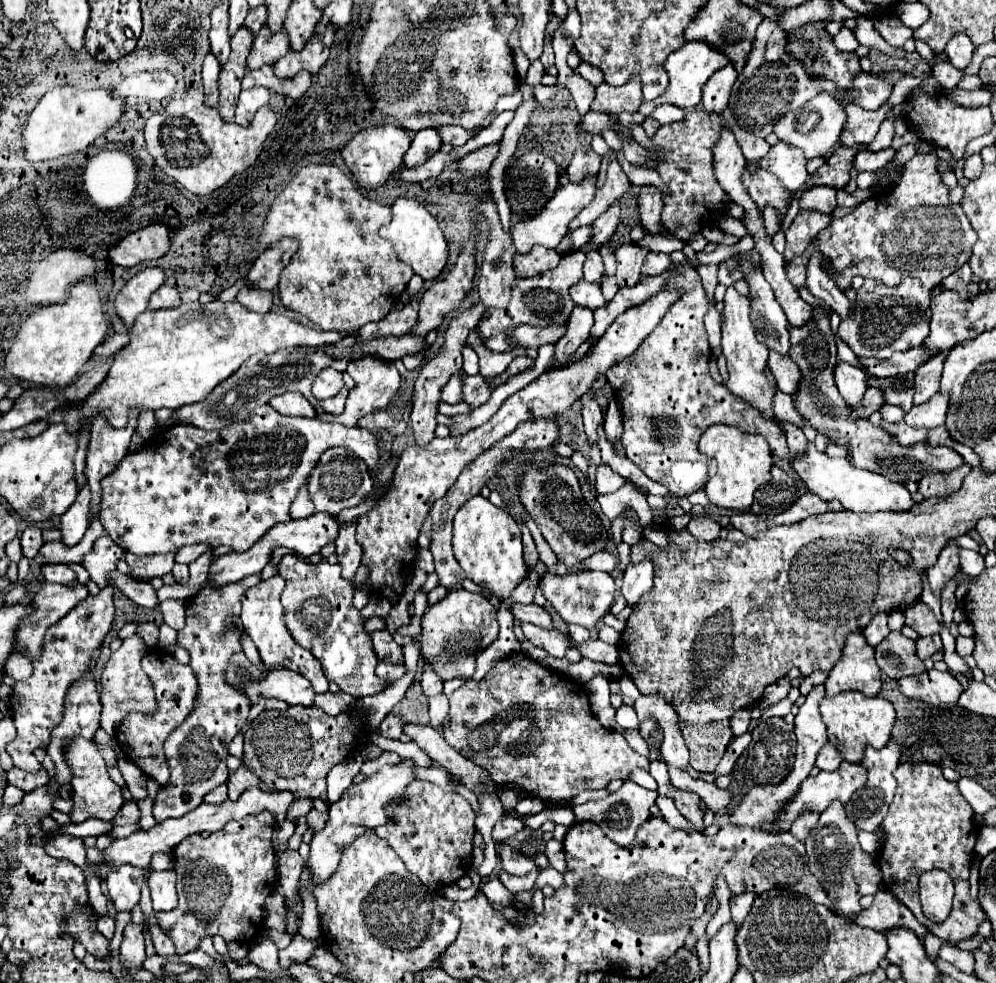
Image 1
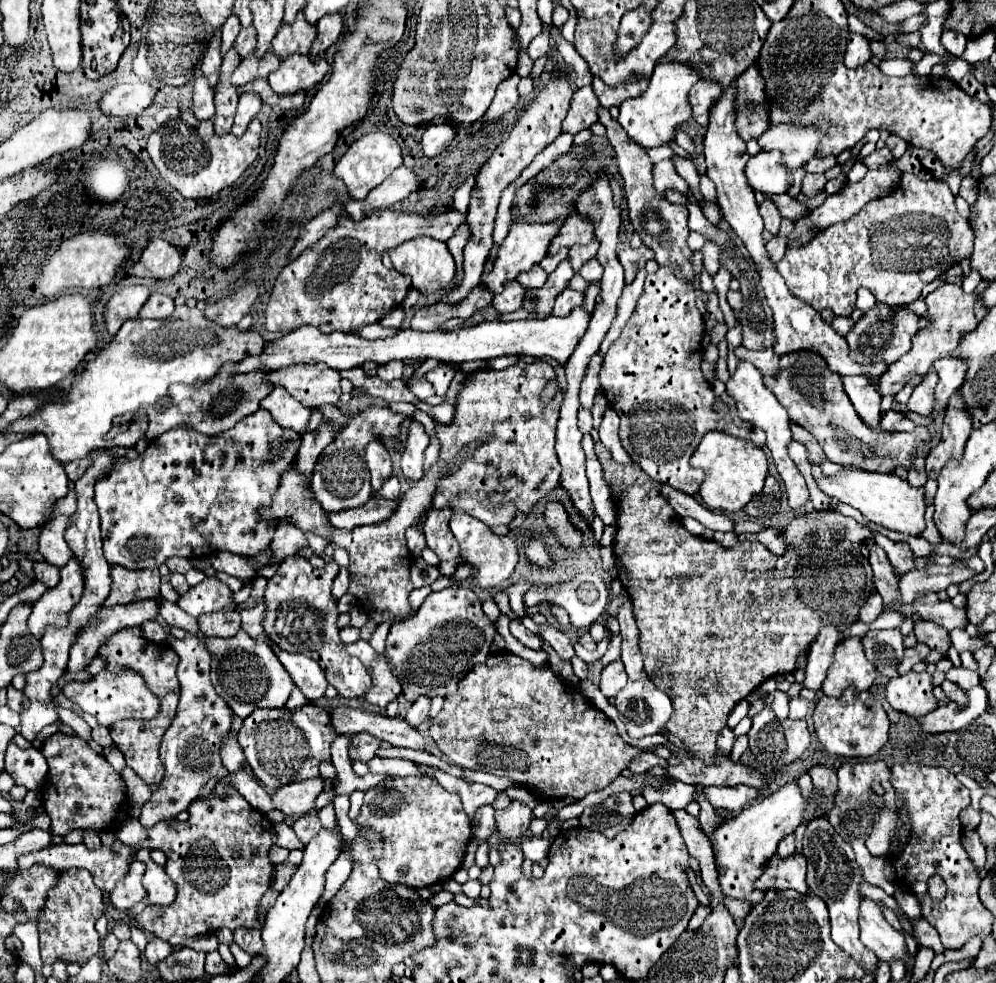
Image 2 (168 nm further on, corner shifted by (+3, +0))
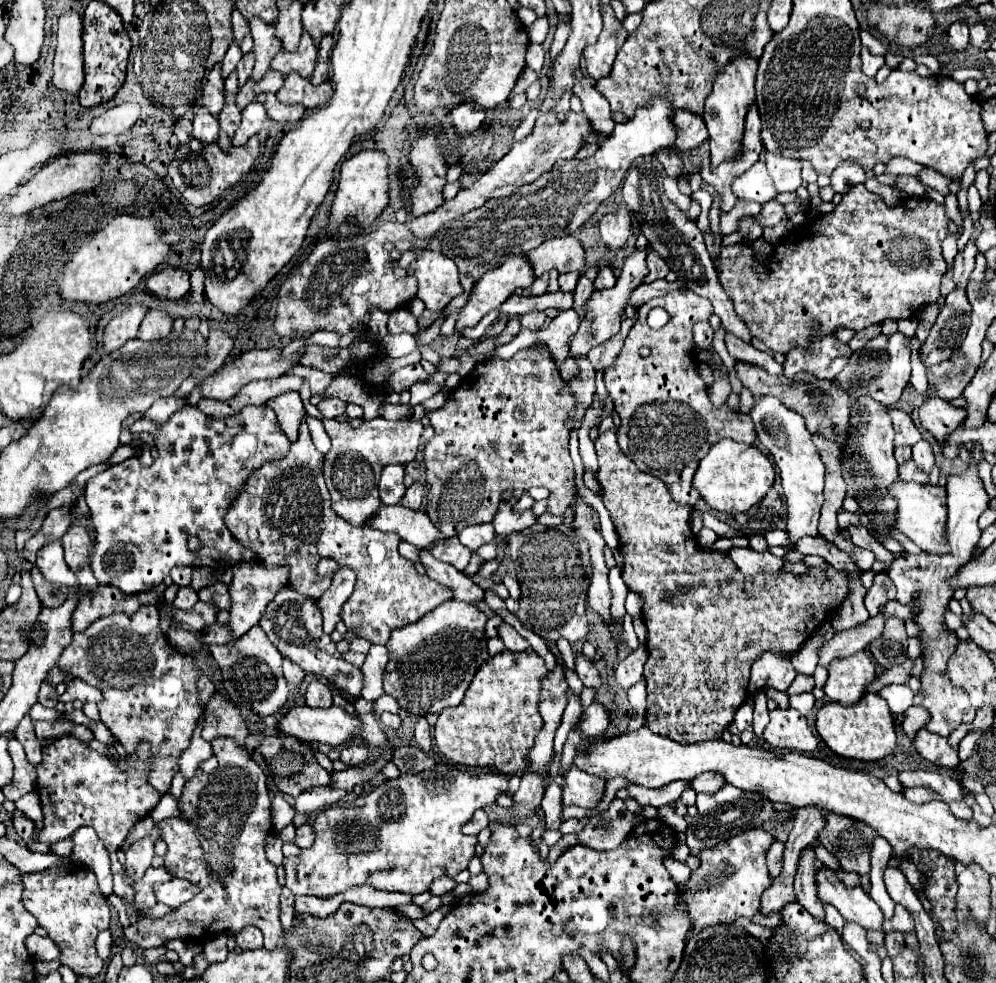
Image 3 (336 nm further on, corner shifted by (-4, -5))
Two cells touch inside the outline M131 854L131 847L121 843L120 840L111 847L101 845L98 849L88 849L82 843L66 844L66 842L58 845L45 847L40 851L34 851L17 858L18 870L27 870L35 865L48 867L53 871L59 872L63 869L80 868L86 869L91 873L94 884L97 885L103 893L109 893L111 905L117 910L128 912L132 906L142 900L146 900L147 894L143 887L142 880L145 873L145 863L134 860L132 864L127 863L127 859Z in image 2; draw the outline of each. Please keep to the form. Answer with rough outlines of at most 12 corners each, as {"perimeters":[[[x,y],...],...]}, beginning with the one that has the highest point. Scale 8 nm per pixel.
{"perimeters":[[[82,843],[19,855],[18,870],[86,869],[103,893],[125,877],[131,847]],[[134,860],[109,893],[113,907],[128,912],[146,900],[145,863]]]}

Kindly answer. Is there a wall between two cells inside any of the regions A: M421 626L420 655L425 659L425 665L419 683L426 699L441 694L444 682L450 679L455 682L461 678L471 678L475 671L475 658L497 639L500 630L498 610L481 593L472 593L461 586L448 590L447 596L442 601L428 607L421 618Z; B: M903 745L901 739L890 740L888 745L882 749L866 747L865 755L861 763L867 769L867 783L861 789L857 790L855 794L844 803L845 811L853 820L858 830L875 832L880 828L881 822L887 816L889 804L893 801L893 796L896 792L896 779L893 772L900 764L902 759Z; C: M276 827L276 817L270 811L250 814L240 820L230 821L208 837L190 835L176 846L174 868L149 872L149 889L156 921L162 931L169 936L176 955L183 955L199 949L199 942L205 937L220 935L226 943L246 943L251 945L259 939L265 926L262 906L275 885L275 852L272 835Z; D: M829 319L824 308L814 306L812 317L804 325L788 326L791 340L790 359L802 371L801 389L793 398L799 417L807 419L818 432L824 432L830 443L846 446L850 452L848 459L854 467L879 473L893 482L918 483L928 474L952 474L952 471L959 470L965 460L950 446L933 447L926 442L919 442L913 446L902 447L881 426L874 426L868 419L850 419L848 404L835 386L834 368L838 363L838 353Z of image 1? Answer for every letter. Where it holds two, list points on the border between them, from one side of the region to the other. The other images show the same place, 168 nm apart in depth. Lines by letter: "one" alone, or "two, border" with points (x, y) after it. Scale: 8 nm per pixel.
A: two, border (425, 661), (433, 665), (434, 670), (444, 681)
B: one
C: two, border (174, 868), (177, 903), (170, 910), (156, 912)
D: one

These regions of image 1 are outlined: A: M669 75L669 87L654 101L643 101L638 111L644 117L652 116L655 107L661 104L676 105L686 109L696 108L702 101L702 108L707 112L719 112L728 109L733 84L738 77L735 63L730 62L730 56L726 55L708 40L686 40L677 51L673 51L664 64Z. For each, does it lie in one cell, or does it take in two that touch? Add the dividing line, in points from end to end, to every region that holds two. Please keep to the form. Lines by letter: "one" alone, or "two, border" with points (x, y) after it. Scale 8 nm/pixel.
A: two, border (729, 62), (719, 68), (704, 83), (701, 88), (702, 100)

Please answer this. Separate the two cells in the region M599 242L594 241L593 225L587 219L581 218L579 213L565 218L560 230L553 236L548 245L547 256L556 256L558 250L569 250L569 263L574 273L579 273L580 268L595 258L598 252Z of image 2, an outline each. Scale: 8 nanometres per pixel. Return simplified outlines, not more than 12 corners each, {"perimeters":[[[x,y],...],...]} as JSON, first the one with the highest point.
{"perimeters":[[[576,212],[565,218],[548,245],[558,250],[594,242],[593,225]],[[599,242],[568,248],[568,259],[574,273],[596,257]]]}

